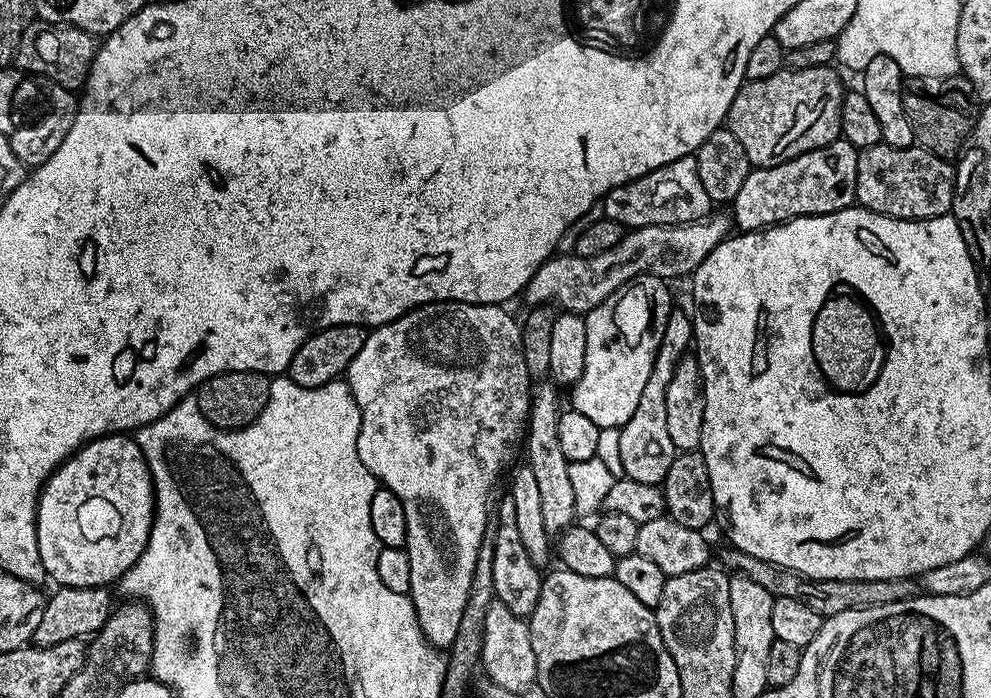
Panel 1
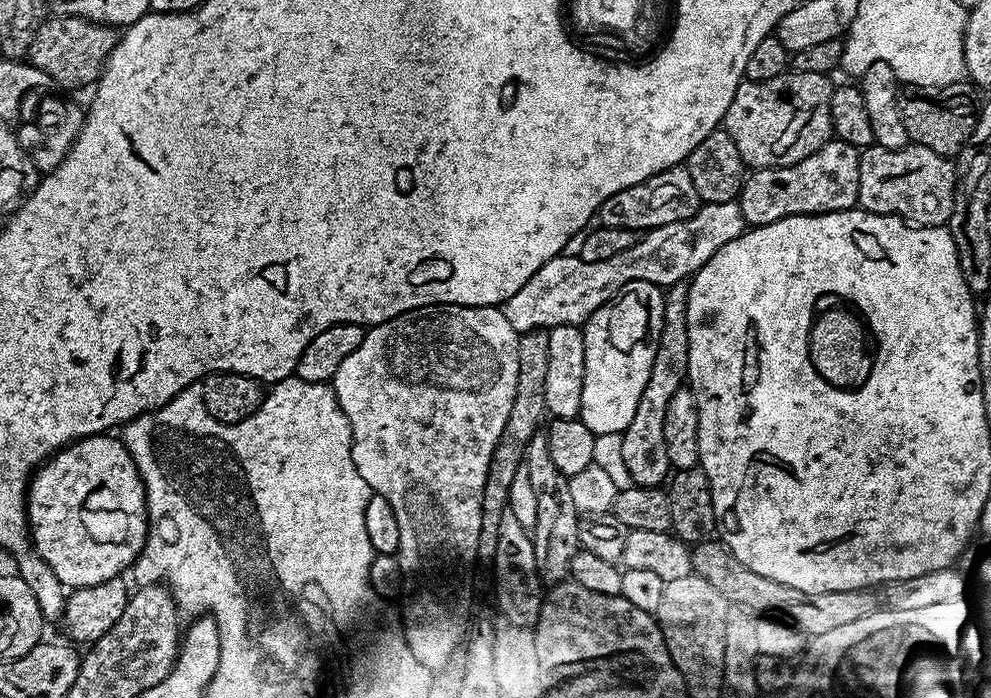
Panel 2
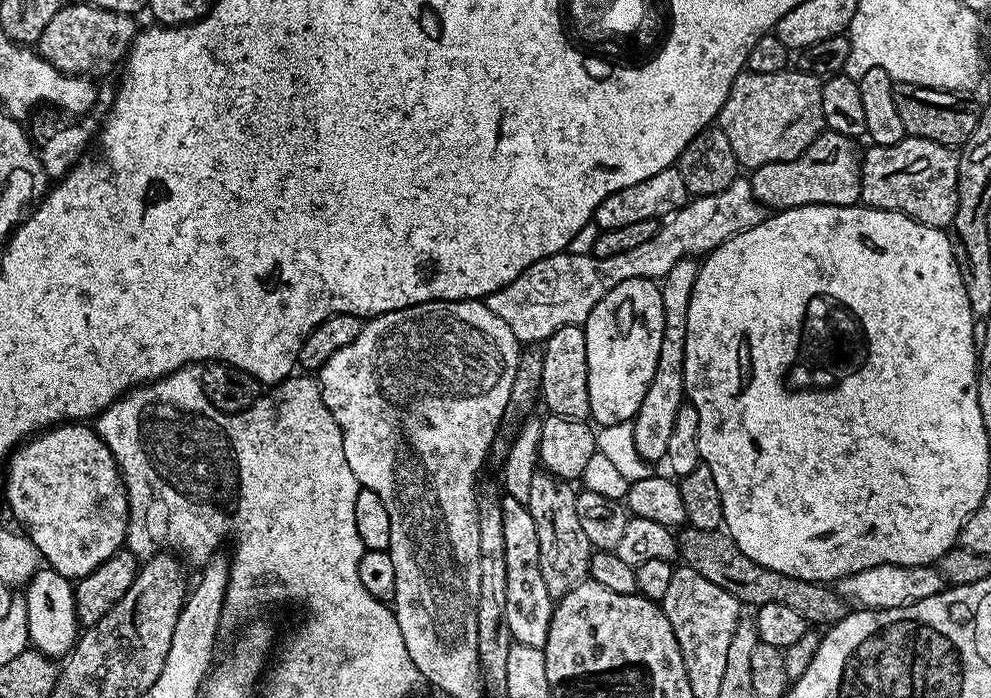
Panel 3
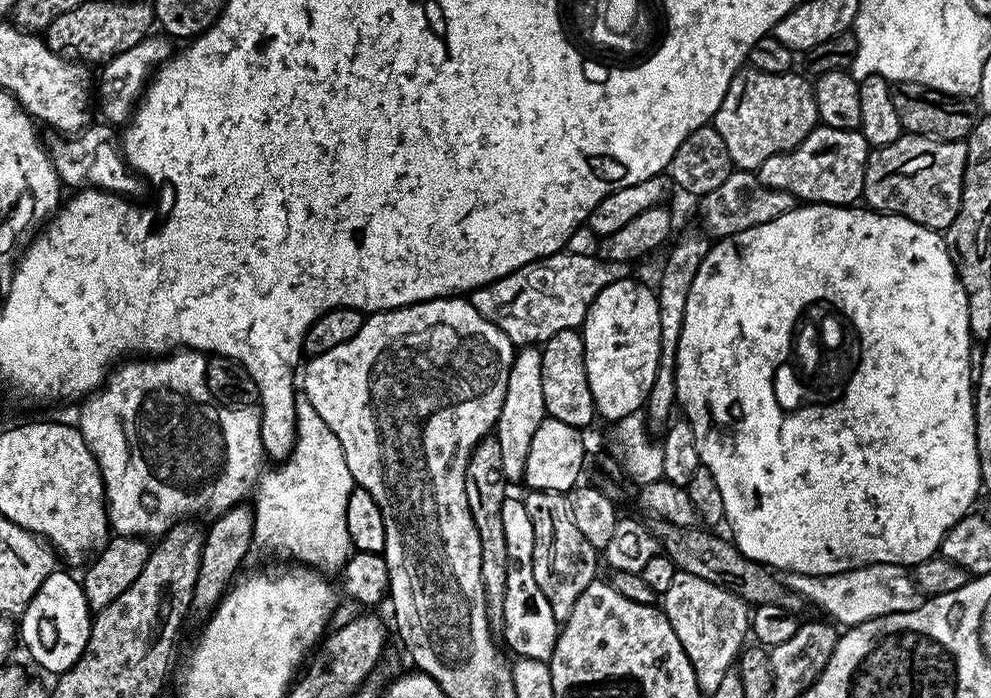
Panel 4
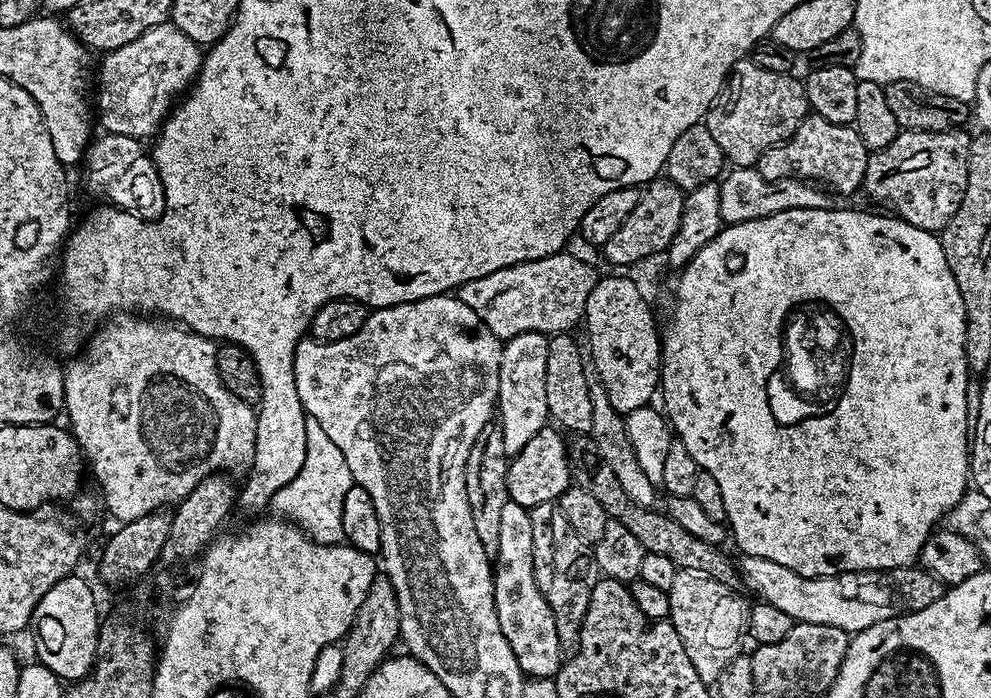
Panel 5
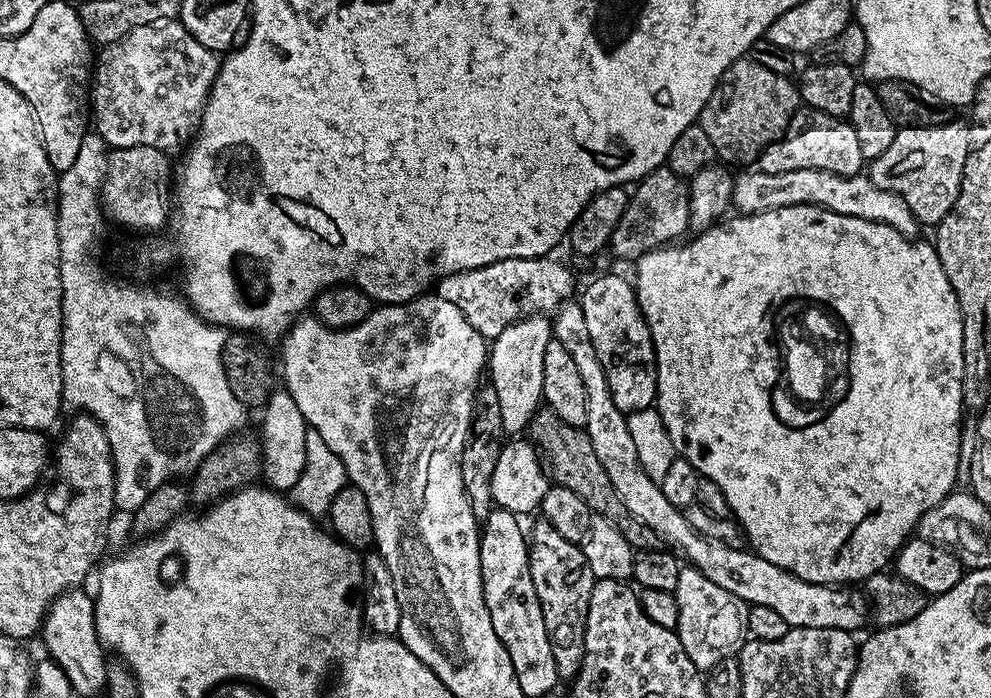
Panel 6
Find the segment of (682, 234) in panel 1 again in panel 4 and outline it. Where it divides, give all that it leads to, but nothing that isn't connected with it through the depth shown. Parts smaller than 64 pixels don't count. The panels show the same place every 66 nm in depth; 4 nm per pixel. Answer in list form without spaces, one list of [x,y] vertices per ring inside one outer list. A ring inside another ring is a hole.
[[[734,170],[716,190],[711,190],[699,201],[700,212],[704,215],[703,227],[713,237],[733,236],[742,230],[750,230],[754,226],[762,226],[762,222],[770,222],[791,208],[797,207],[795,196],[782,190],[774,190],[760,181],[759,175],[752,170]],[[565,250],[555,252],[553,256],[543,256],[541,260],[535,260],[514,270],[514,274],[498,278],[493,284],[475,288],[470,294],[474,310],[478,310],[482,318],[494,322],[494,326],[501,328],[514,346],[540,346],[551,336],[558,334],[558,330],[579,329],[594,298],[598,298],[598,294],[606,290],[606,286],[610,286],[615,280],[625,279],[629,275],[629,265],[616,264],[613,260],[602,260],[596,254],[587,256],[584,252],[572,251]]]

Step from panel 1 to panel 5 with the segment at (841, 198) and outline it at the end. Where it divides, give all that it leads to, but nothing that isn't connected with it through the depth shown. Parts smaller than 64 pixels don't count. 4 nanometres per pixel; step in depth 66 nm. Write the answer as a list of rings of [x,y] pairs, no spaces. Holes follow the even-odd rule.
[[[809,114],[785,144],[766,150],[757,158],[754,166],[758,174],[762,174],[762,178],[782,180],[798,176],[836,194],[856,191],[859,193],[869,155],[868,147],[864,145],[862,138],[858,138],[855,127],[826,122],[826,118]]]

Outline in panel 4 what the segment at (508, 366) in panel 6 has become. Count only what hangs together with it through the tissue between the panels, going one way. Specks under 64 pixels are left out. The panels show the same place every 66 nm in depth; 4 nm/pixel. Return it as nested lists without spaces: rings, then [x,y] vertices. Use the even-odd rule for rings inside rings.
[[[524,346],[512,360],[506,398],[497,420],[496,437],[502,450],[502,474],[508,482],[523,481],[526,458],[530,455],[530,443],[534,433],[547,417],[545,398],[542,395],[542,354],[536,346]]]

